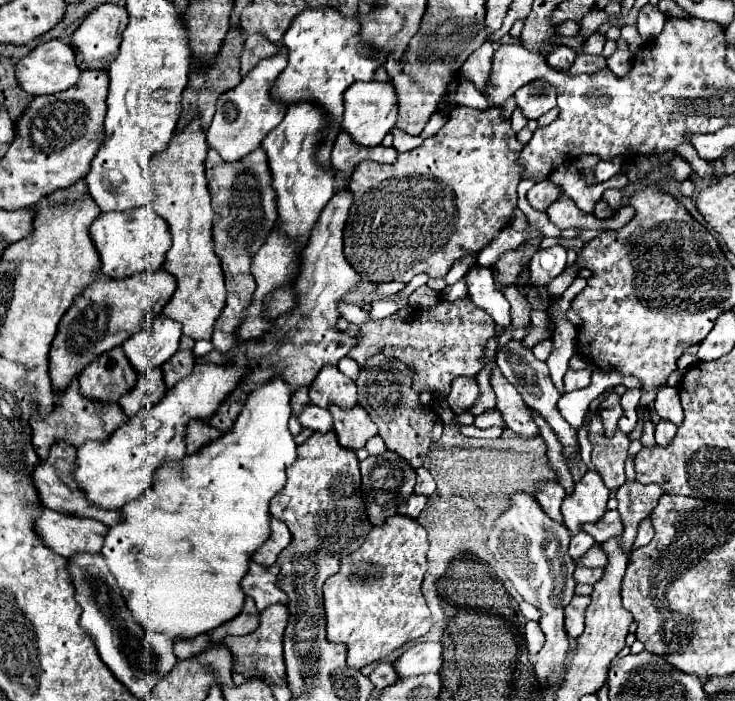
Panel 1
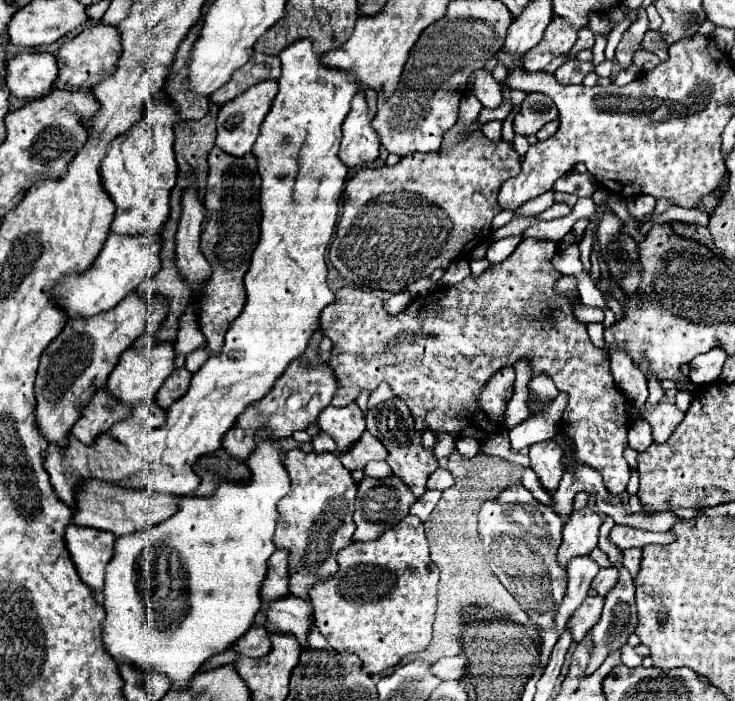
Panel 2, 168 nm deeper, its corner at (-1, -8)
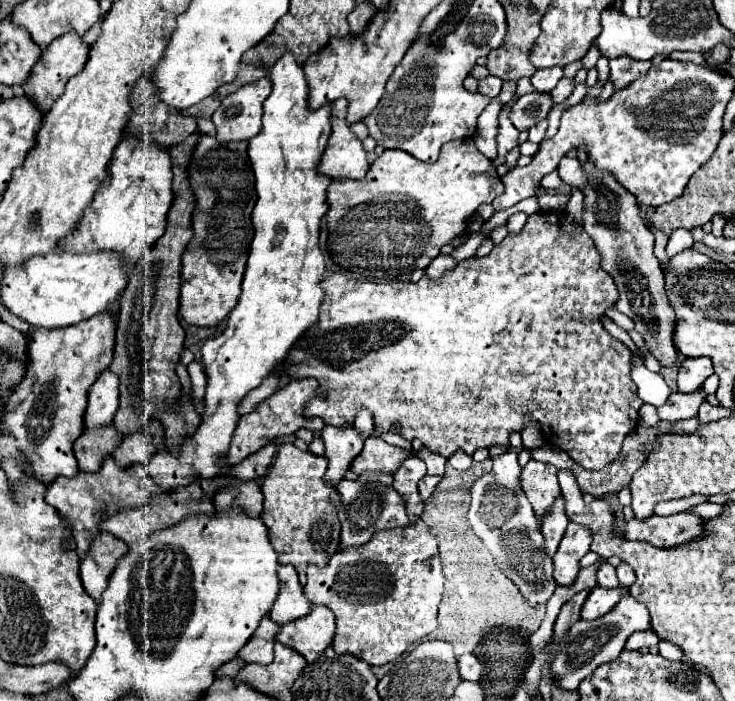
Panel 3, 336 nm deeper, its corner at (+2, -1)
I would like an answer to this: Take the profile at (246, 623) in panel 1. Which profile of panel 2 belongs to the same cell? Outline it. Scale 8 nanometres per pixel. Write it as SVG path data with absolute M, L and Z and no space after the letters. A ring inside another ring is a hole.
M259 612L255 616L255 622L249 628L249 632L245 632L245 636L241 636L241 640L233 642L231 648L237 654L251 656L251 658L259 658L259 656L265 656L269 652L271 642L269 642L267 630L265 630L265 616L263 616L263 612Z

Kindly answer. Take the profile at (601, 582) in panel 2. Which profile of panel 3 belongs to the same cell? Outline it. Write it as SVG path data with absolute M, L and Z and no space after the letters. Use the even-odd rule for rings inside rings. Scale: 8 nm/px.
M604 563L598 571L598 585L602 587L618 587L618 577L616 577L616 567L610 563Z

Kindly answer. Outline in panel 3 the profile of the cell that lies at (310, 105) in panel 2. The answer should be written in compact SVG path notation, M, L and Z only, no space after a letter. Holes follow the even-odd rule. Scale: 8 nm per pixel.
M284 53L268 77L274 87L264 101L262 129L248 141L258 201L252 211L256 233L246 263L242 295L222 335L208 339L202 347L202 363L208 377L202 425L196 435L182 445L178 455L170 451L156 453L148 465L150 477L166 489L222 475L222 457L228 451L230 435L240 419L236 413L238 403L262 383L288 355L296 339L316 323L318 307L324 299L324 291L318 285L324 273L318 235L320 221L326 215L326 189L330 179L320 175L316 167L332 131L330 105L316 111L308 109L304 71L292 53Z

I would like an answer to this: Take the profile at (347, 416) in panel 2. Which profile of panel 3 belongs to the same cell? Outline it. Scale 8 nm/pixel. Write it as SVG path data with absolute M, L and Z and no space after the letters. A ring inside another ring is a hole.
M326 425L322 429L322 441L326 445L326 459L328 469L324 473L324 481L328 485L338 485L338 481L344 479L346 471L350 469L350 461L358 457L362 451L364 439L354 431L354 427L330 427Z

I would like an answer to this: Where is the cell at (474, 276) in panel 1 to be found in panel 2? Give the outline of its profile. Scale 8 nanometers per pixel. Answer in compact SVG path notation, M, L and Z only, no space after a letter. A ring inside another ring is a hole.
M513 236L513 238L503 238L503 240L497 240L489 246L487 250L487 260L489 262L503 262L513 250L515 246L521 242L521 236Z

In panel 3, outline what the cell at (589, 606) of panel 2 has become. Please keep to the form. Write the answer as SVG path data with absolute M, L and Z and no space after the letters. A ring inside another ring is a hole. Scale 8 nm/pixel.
M594 587L588 595L588 601L582 607L582 619L594 621L598 617L604 617L606 613L610 613L610 609L614 609L614 605L624 595L628 595L628 589L624 589L624 587L616 587L616 589Z

